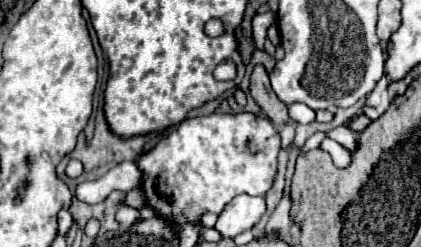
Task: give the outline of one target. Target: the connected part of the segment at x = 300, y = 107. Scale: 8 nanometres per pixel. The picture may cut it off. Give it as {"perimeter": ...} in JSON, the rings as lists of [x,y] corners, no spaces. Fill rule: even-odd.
{"perimeter":[[[293,103],[289,107],[289,117],[297,123],[313,123],[315,121],[315,111],[307,107],[305,103]]]}

